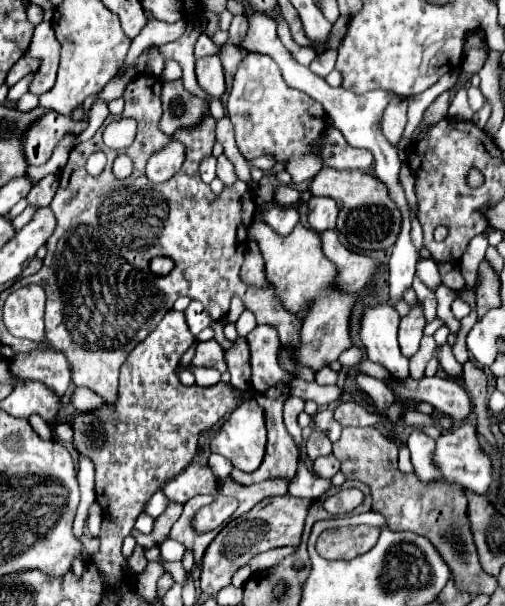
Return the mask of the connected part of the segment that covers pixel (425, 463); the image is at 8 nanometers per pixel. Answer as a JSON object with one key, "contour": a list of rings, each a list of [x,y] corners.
{"contour":[[[410,433],[406,445],[412,453],[412,463],[414,463],[416,475],[422,481],[444,479],[442,473],[436,473],[436,465],[432,465],[432,449],[434,449],[432,437],[428,437],[426,433]]]}

